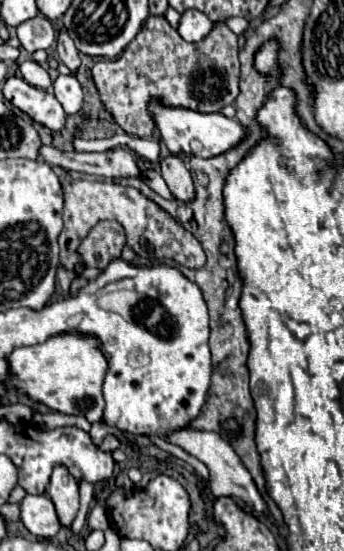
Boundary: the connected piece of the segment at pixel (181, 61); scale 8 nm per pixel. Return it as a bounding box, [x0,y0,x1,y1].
[92,16,240,138]

